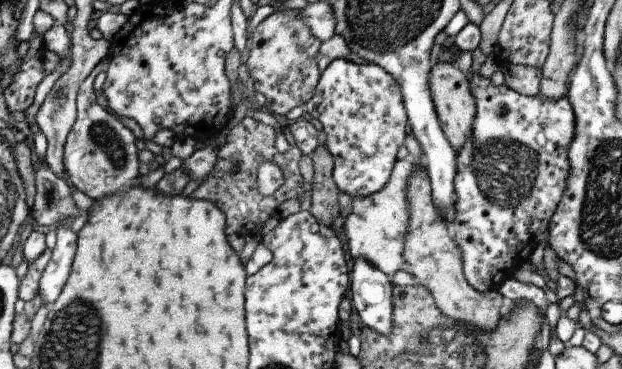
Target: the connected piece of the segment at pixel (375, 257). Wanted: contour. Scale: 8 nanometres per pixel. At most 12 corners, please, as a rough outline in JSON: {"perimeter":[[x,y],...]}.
{"perimeter":[[397,161],[373,195],[352,200],[338,222],[352,259],[391,279],[409,270],[402,242],[406,180]]}

